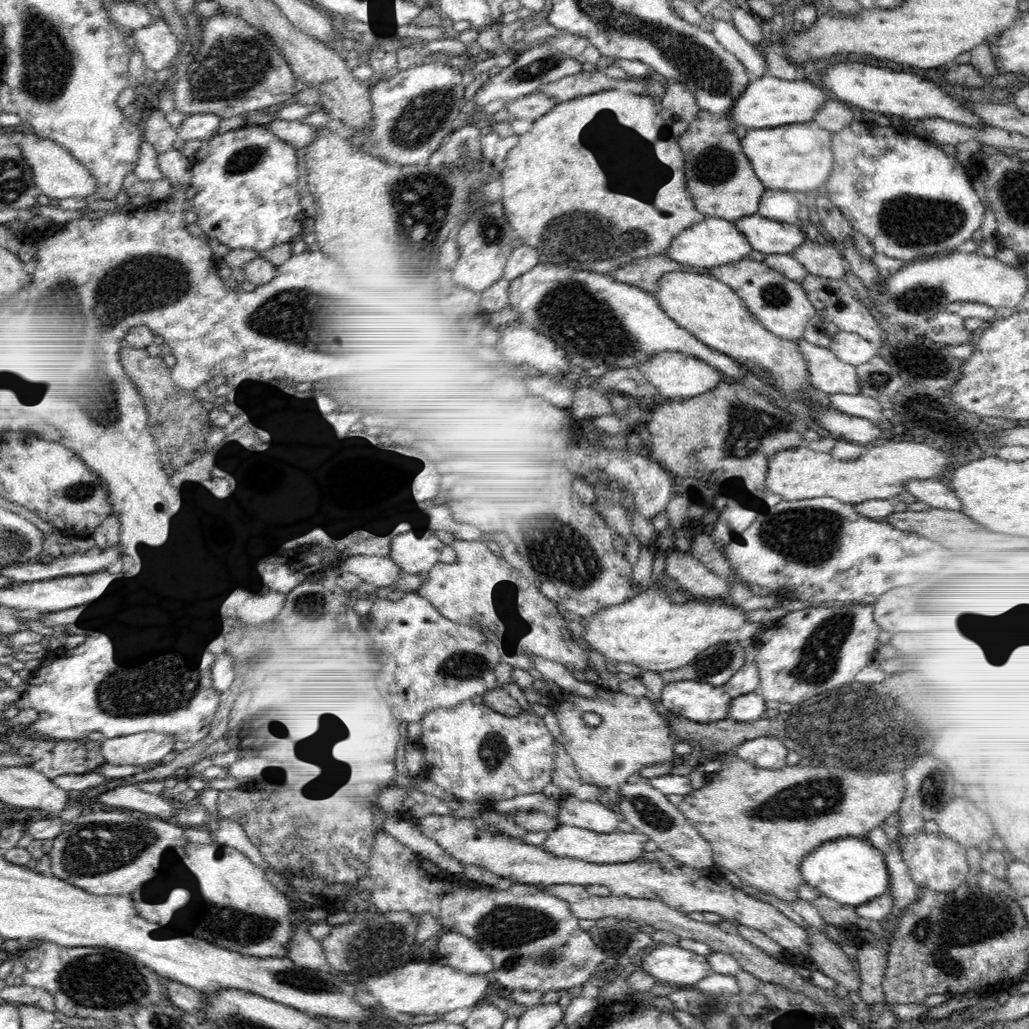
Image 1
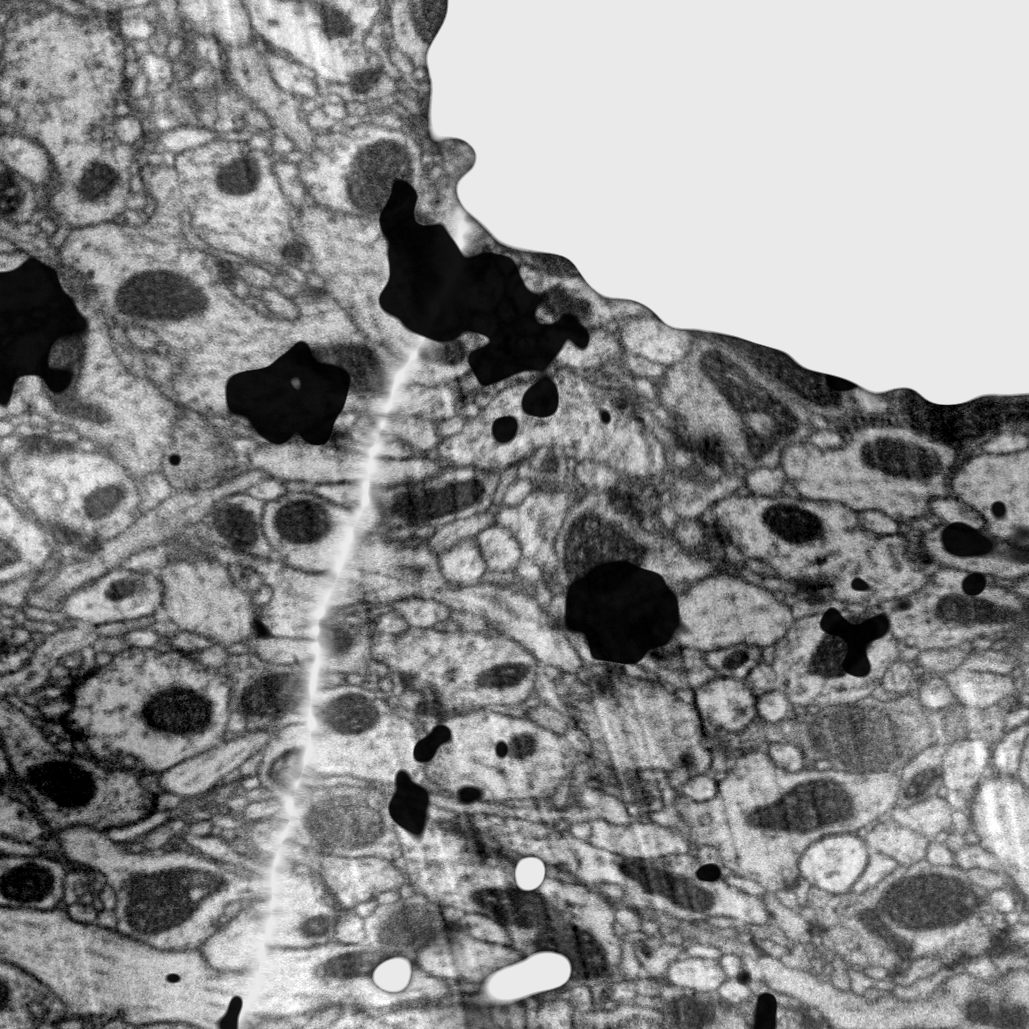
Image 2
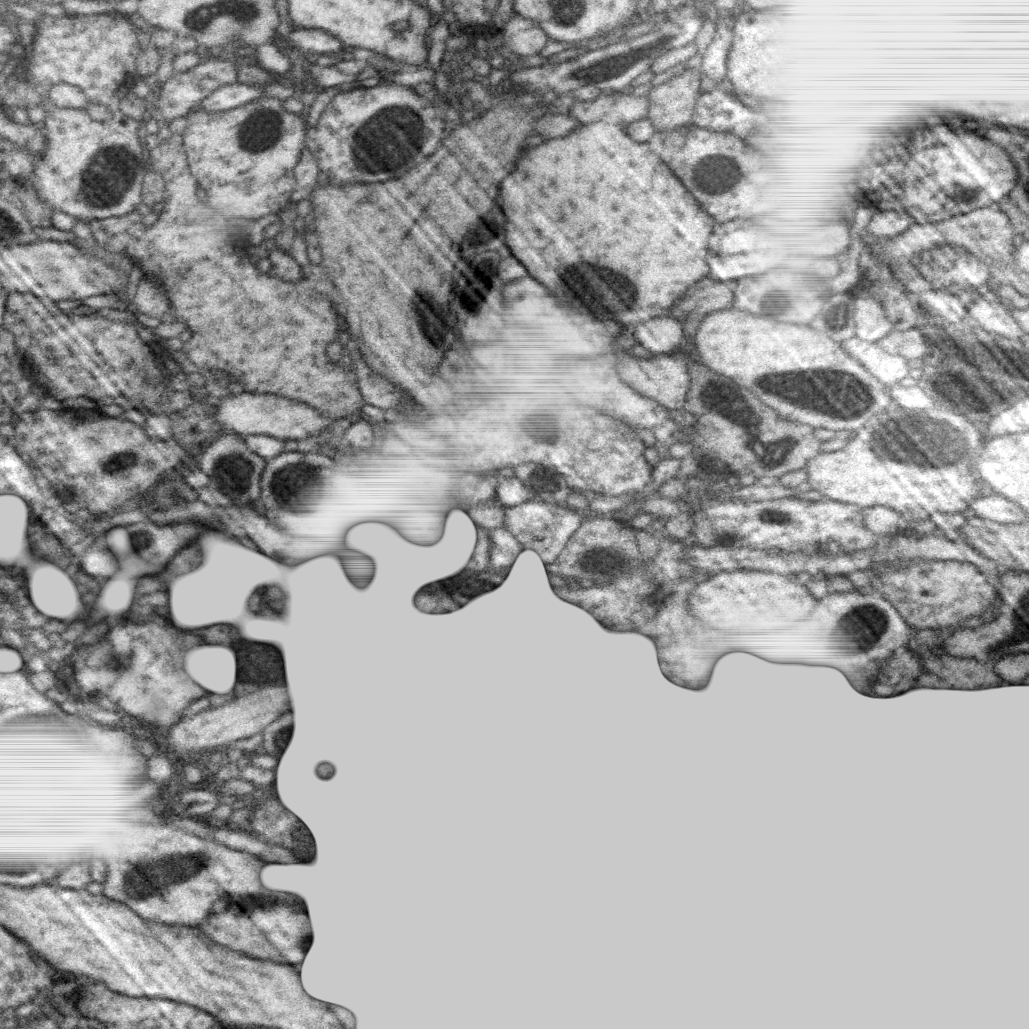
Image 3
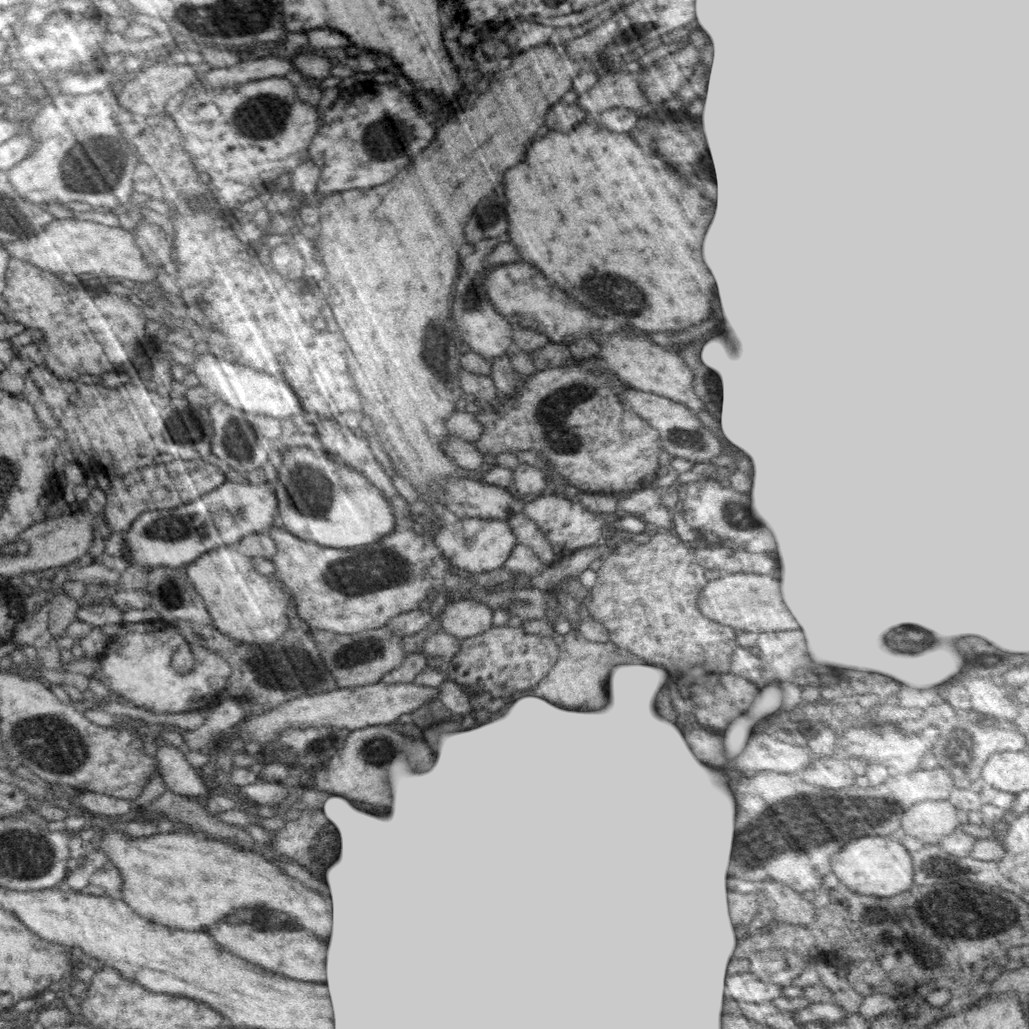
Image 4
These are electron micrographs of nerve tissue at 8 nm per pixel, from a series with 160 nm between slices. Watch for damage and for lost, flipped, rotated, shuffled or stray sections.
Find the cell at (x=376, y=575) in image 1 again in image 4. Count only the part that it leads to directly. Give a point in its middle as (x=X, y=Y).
(x=462, y=618)

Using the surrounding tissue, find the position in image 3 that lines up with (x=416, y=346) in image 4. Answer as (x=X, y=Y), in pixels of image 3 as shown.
(x=422, y=353)

